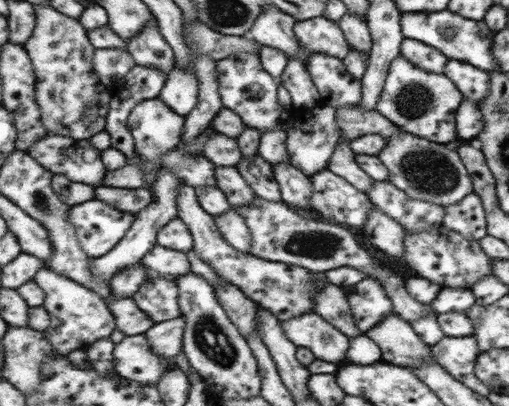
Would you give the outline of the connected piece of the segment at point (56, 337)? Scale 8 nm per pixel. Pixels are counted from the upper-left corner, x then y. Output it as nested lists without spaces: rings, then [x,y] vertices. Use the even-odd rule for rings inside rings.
[[[47,267],[37,271],[33,280],[44,291],[42,306],[49,311],[52,320],[49,327],[42,331],[43,335],[62,356],[86,349],[99,338],[108,338],[116,328],[113,314],[101,294]]]

